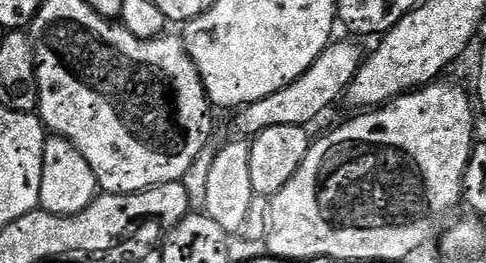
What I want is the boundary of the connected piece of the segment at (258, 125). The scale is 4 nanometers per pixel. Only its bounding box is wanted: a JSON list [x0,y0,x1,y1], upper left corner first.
[241,41,362,136]

